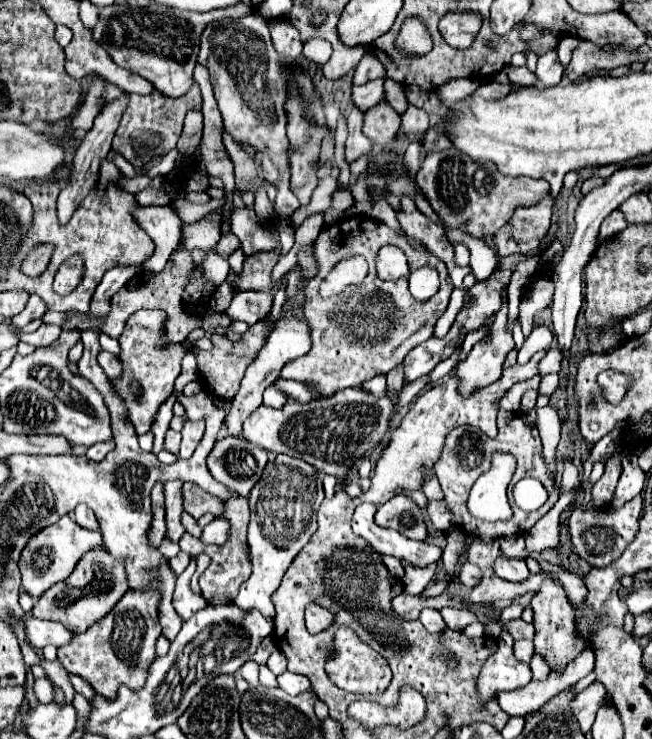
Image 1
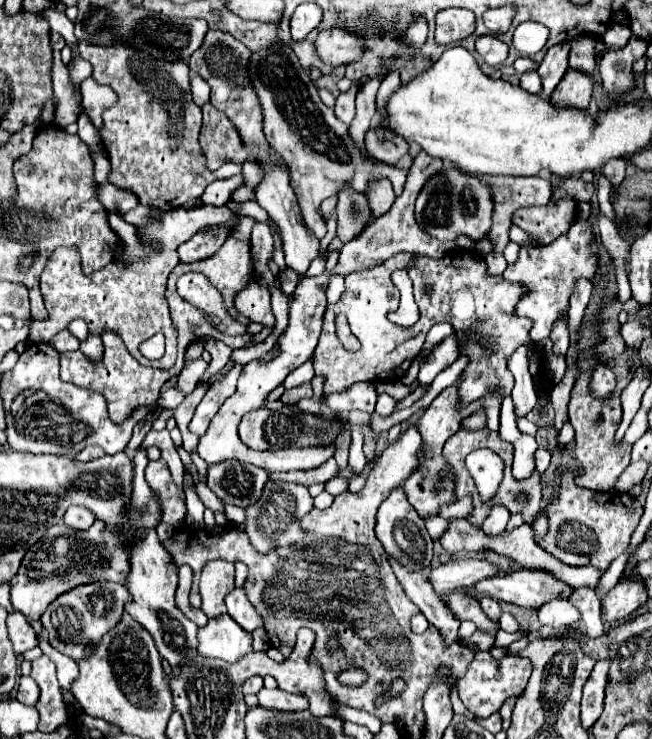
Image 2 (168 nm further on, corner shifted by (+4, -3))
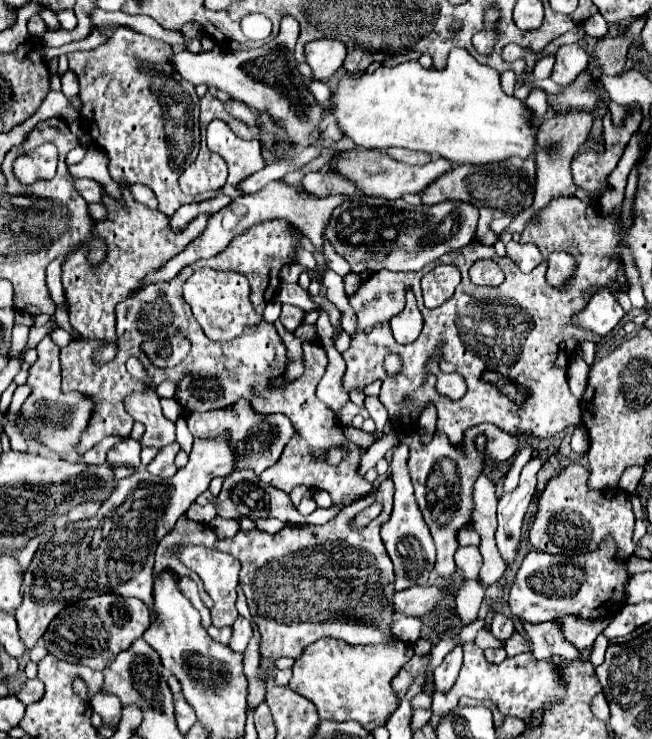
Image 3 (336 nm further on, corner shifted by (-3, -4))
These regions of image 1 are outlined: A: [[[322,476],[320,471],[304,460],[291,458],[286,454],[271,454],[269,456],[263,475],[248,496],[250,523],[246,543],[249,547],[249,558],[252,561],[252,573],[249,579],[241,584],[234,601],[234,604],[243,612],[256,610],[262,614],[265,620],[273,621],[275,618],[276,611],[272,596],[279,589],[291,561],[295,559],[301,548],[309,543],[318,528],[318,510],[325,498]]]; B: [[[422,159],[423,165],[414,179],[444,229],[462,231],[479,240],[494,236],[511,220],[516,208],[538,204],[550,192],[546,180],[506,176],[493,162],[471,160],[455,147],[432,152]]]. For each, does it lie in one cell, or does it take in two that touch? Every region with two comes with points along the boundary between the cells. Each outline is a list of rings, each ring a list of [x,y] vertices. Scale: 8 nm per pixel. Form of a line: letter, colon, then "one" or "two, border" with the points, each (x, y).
A: one
B: one

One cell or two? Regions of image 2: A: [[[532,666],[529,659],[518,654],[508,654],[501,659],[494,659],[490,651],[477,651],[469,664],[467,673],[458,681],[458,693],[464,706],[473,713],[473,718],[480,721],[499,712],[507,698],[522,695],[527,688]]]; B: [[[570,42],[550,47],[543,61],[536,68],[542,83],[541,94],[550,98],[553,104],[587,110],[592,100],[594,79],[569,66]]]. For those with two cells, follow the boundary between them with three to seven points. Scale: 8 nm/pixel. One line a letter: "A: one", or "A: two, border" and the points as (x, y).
A: one
B: two, border (569, 66), (550, 93), (550, 97)

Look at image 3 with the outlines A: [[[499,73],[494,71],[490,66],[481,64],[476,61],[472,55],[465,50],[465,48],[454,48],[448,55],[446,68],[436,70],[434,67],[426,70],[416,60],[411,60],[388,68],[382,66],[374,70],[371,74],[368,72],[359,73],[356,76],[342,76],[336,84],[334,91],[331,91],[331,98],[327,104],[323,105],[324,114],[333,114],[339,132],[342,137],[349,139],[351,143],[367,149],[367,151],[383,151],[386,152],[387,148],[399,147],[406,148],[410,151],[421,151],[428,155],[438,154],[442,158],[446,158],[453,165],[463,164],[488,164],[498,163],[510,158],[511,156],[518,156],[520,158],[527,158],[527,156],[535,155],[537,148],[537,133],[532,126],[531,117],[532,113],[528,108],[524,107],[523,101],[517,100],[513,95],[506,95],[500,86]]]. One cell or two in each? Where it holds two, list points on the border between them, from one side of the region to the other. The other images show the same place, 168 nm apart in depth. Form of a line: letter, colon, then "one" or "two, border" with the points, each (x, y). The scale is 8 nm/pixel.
A: one

